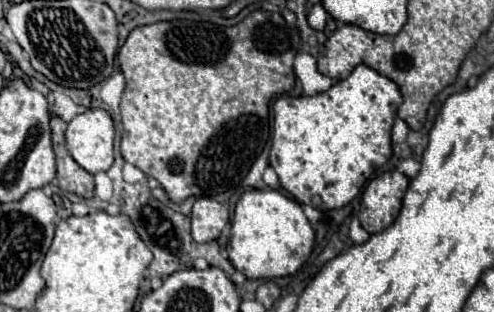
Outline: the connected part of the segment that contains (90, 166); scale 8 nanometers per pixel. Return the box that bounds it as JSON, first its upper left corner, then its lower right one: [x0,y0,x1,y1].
[67,110,115,174]

